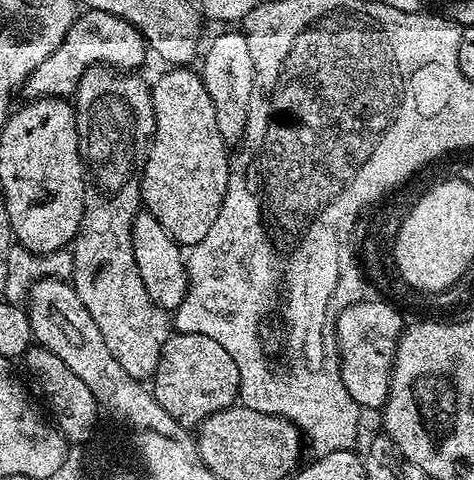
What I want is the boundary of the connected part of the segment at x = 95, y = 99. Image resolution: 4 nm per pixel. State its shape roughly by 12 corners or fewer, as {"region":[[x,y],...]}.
{"region":[[89,67],[75,92],[85,208],[71,282],[112,356],[161,347],[131,225],[155,133],[150,80]]}

